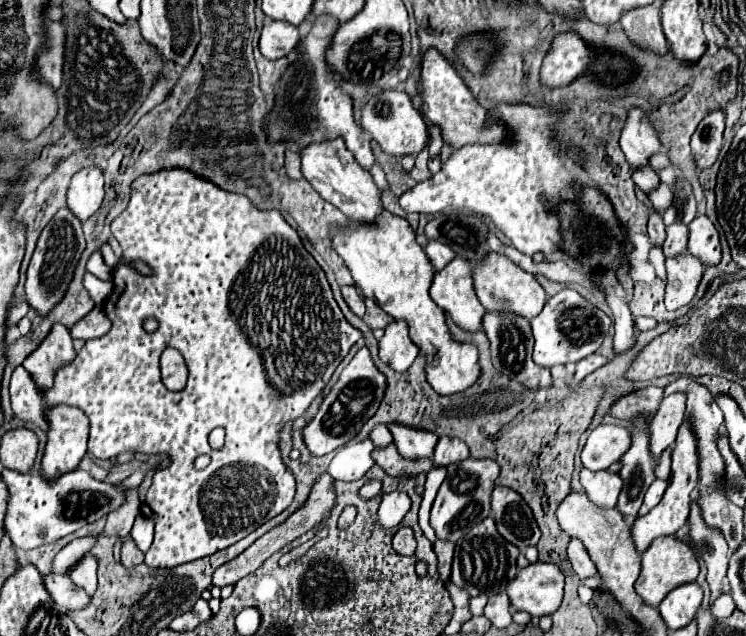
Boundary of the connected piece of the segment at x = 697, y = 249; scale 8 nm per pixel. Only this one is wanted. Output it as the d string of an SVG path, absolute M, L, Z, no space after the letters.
M697 216L689 224L689 252L697 256L703 264L719 264L721 260L721 244L719 232L707 216Z

